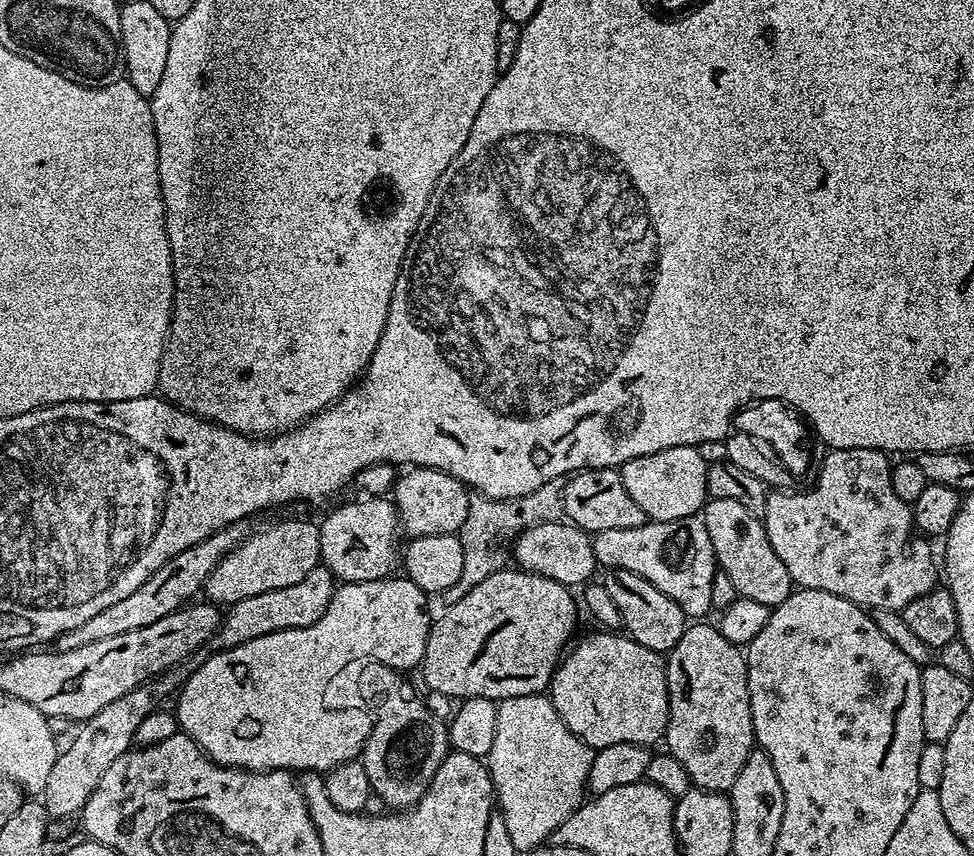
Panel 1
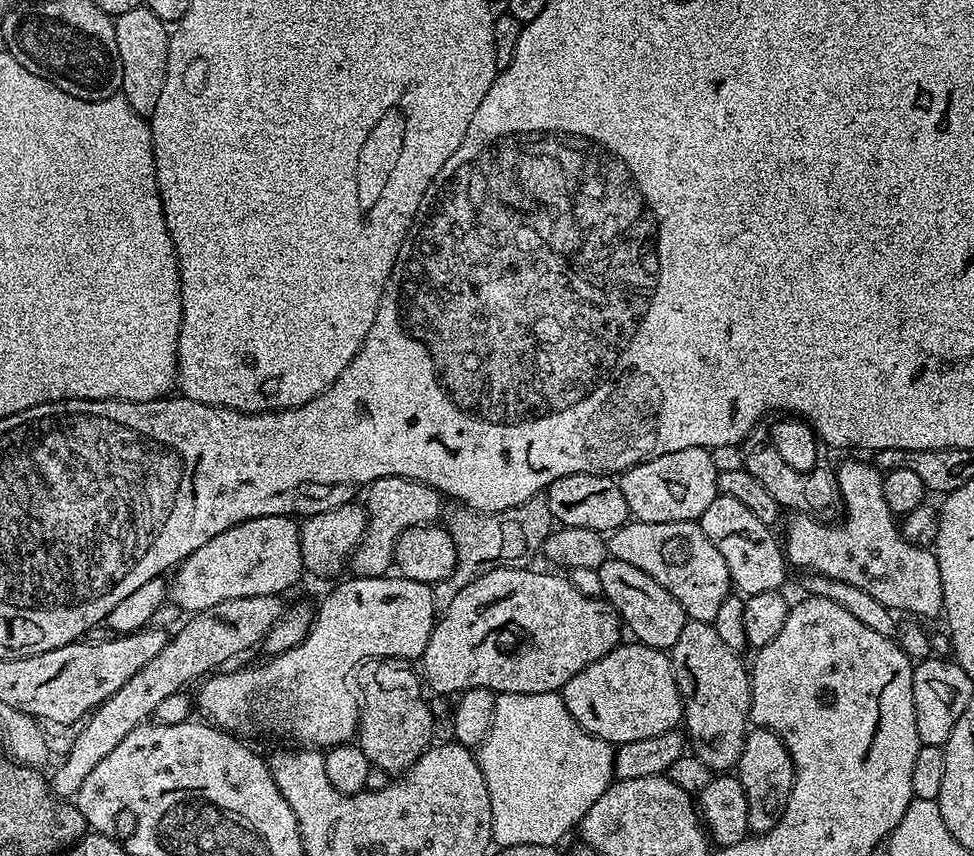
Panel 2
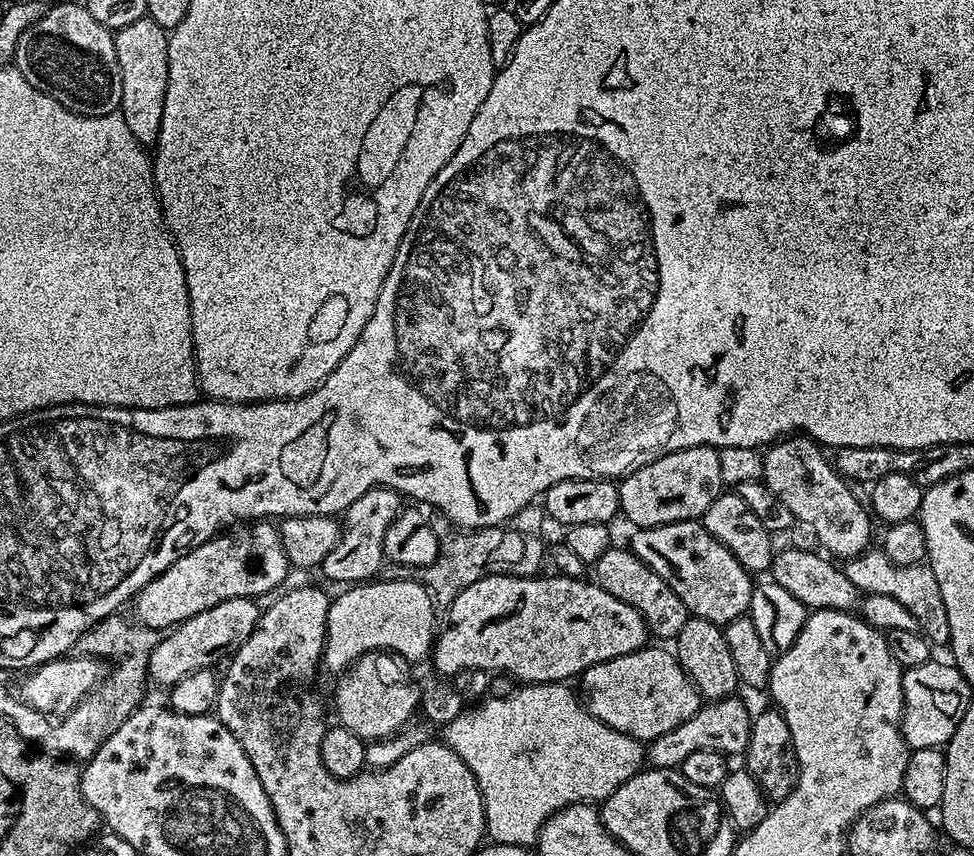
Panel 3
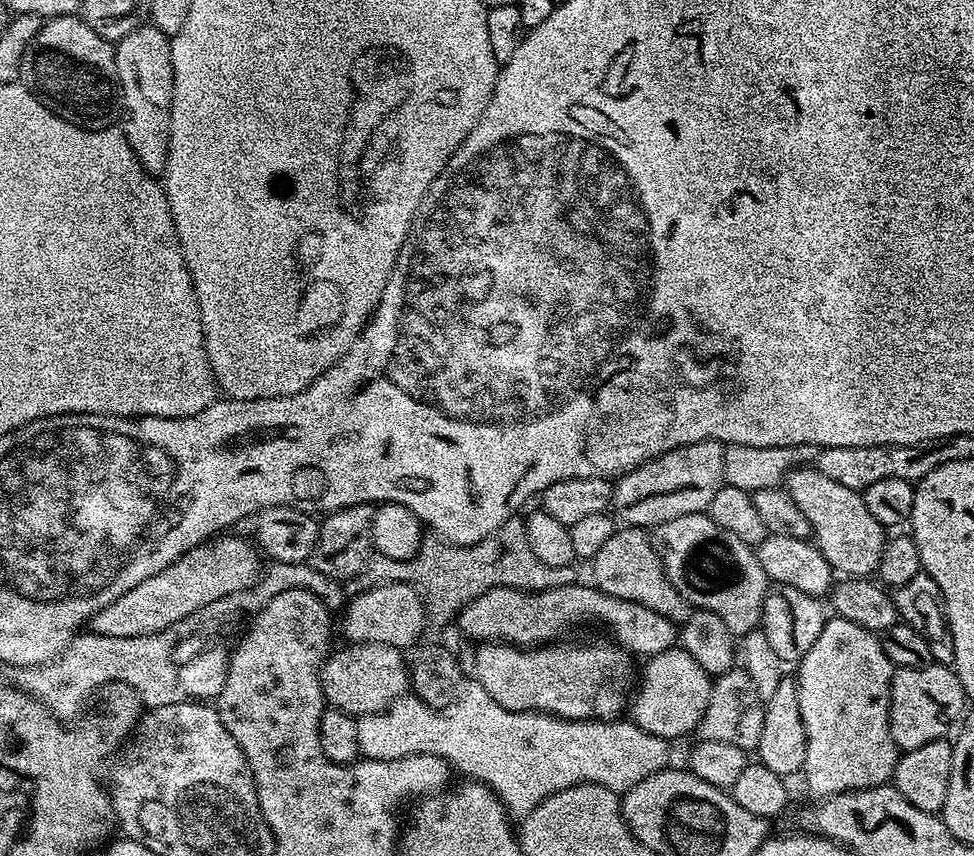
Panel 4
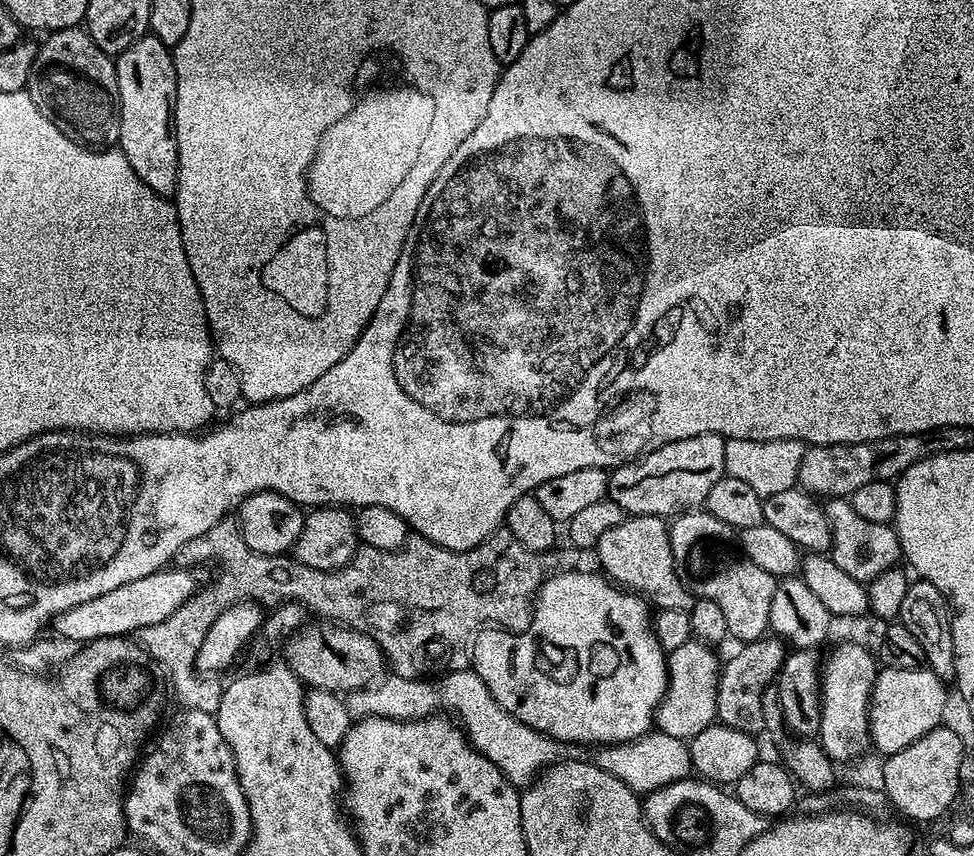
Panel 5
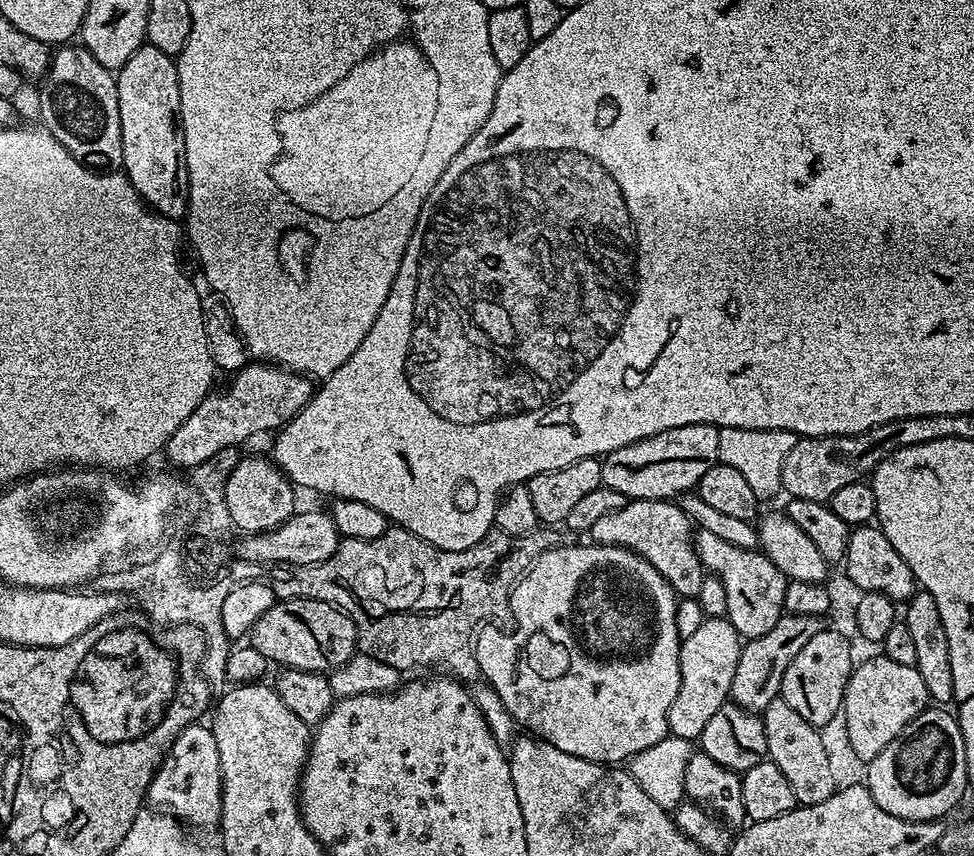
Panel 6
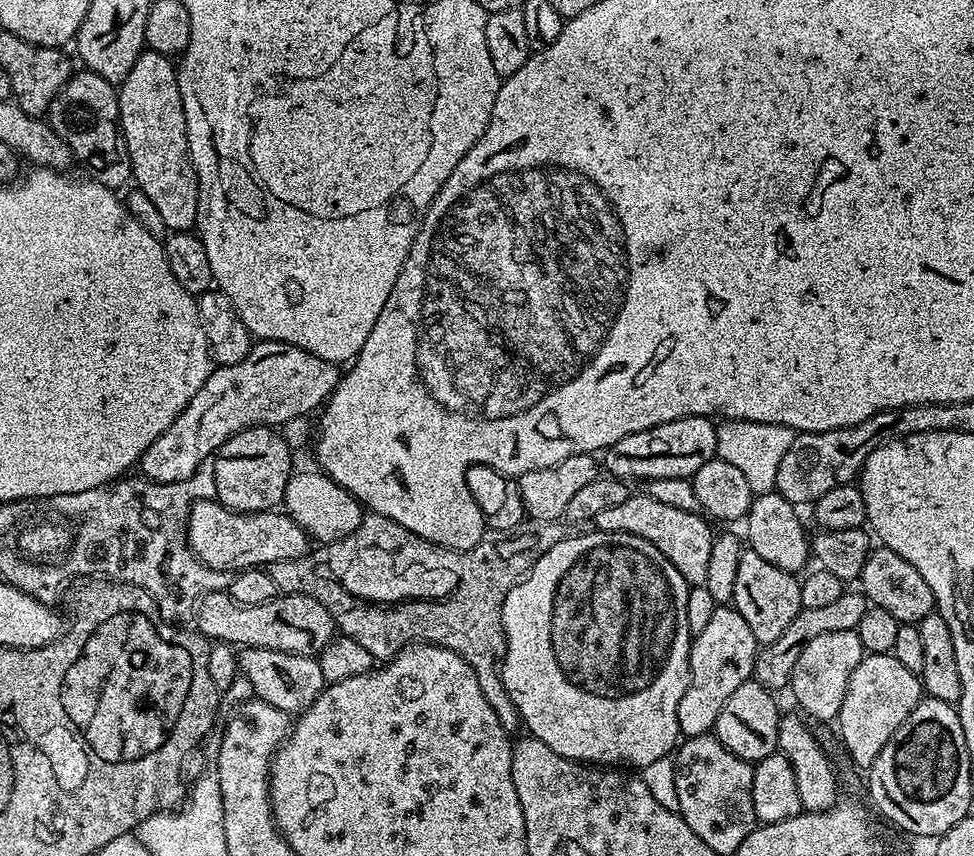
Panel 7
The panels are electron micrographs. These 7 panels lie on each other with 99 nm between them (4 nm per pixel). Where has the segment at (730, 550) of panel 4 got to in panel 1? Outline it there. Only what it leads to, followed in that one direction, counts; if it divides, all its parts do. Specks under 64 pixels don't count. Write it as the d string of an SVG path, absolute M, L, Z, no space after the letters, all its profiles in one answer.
M699 515L677 520L654 520L630 530L602 530L592 536L596 563L601 569L630 570L646 578L666 598L674 598L682 606L685 617L704 618L713 611L711 595L714 576L718 571L714 546Z

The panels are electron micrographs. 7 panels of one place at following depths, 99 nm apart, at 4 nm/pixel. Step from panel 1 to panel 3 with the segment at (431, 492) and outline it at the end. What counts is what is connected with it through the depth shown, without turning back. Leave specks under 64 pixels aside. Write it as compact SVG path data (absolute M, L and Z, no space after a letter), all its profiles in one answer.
M378 487L366 490L362 498L358 498L342 513L338 544L334 546L334 550L330 550L330 554L326 554L326 558L320 563L319 571L324 572L326 579L337 580L340 586L363 584L379 577L386 564L386 530L390 530L390 522L398 518L401 510L402 497L392 488Z

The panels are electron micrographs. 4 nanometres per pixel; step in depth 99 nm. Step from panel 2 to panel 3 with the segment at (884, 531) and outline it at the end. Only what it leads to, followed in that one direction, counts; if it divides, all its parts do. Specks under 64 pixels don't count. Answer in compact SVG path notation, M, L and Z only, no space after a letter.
M869 550L863 556L855 556L843 565L846 578L854 582L861 593L877 598L889 596L897 600L916 619L915 627L933 645L947 645L950 641L950 618L946 618L946 602L942 602L942 590L938 590L938 578L934 578L927 563L914 566L898 566L886 558L882 550Z

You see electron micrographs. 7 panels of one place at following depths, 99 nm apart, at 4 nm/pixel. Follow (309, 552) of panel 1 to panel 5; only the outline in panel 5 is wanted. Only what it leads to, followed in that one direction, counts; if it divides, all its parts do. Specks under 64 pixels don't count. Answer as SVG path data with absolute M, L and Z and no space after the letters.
M169 566L146 578L126 582L126 586L118 586L118 590L98 594L98 598L90 598L90 602L82 602L61 612L54 620L55 631L71 640L87 642L111 636L128 636L136 634L143 627L160 624L170 618L170 614L174 614L191 596L201 591L202 583L196 572L199 571L188 566Z

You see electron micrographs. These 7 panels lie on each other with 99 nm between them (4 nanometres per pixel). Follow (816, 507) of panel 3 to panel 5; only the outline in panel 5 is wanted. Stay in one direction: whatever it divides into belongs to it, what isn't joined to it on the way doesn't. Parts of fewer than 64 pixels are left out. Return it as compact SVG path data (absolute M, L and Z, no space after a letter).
M832 498L823 505L826 518L832 531L832 551L830 553L838 570L846 570L850 578L867 582L882 574L887 568L897 567L901 559L900 543L896 537L896 529L892 524L866 522L866 518L858 518L852 509L851 499Z

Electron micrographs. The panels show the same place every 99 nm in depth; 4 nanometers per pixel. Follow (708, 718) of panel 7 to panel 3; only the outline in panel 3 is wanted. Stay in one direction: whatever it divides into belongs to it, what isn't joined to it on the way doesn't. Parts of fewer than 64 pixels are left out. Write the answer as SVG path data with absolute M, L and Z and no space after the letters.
M645 646L631 652L622 654L618 658L610 658L601 664L590 666L583 674L582 683L584 683L583 703L586 705L590 714L598 718L606 726L618 730L627 736L633 736L636 740L647 742L658 738L662 734L670 734L682 722L696 715L696 711L702 707L702 697L700 691L696 688L696 683L684 672L679 660L667 647L656 646L652 648Z

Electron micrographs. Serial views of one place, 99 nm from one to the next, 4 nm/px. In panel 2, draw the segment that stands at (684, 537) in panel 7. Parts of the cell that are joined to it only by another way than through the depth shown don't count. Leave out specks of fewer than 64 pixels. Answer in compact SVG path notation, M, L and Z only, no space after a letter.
M607 559L598 569L602 578L603 599L614 606L620 616L623 627L633 632L635 643L645 644L651 648L670 650L678 637L682 635L682 626L686 626L689 618L682 610L678 598L670 594L646 570L638 570L638 566L630 566L630 562L618 562Z

